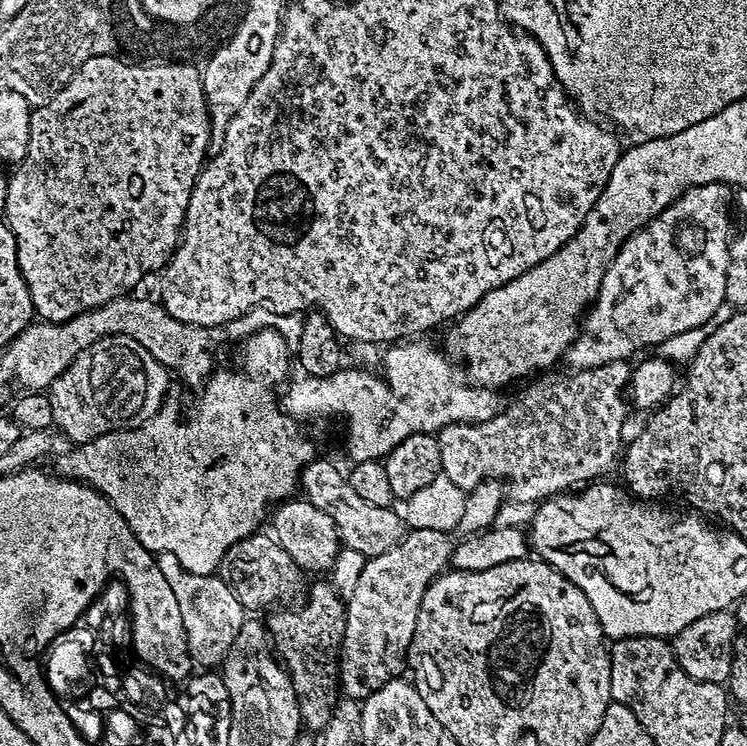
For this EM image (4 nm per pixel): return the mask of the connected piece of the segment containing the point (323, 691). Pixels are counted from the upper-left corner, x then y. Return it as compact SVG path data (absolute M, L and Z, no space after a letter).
M324 582L324 584L314 583L307 589L307 597L303 603L299 605L295 610L276 610L271 613L272 617L267 617L266 623L268 626L268 635L272 638L274 645L274 651L281 664L284 665L288 670L288 677L292 680L292 685L296 691L296 701L300 703L300 718L305 729L316 728L316 730L323 730L324 727L330 722L332 717L332 711L336 708L338 703L338 661L340 659L340 645L344 643L344 631L346 630L346 618L348 613L346 611L346 600L345 597L341 596L335 588L332 587L331 583Z

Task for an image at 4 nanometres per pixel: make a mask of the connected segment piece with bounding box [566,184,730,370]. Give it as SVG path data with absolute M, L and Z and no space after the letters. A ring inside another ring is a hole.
M707 184L691 188L689 192L684 192L678 199L671 204L662 214L655 216L645 228L635 232L633 236L620 248L620 252L614 258L614 262L606 270L602 280L600 293L596 296L596 302L588 309L586 317L582 322L580 335L568 347L566 353L566 364L568 360L569 369L579 370L581 368L597 368L603 364L609 364L615 360L627 361L628 356L636 352L636 348L648 348L659 346L670 338L682 334L686 330L701 328L707 320L725 307L724 295L726 294L726 270L728 269L728 245L730 243L730 231L728 232L728 208L730 212L730 188L727 184Z

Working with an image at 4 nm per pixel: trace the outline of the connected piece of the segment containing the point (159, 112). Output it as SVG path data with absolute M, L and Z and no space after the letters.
M113 54L110 56L99 56L98 58L90 58L90 62L83 64L75 74L70 78L68 85L58 94L54 94L45 104L39 105L33 111L30 118L30 138L28 139L28 149L24 155L24 159L19 164L15 165L14 171L8 176L8 189L6 190L6 208L2 213L3 219L10 226L10 230L16 239L16 250L18 252L18 266L22 278L26 282L26 286L30 290L30 298L32 299L33 313L41 321L50 324L61 324L64 320L74 318L80 312L88 312L91 308L102 306L106 302L118 299L119 296L129 295L133 291L135 284L140 284L144 280L144 275L148 271L153 274L159 273L167 264L172 253L175 252L177 244L180 242L181 235L184 230L184 219L186 218L186 210L190 206L190 194L196 185L196 179L199 178L200 172L206 163L206 153L208 152L208 139L212 133L212 127L208 121L208 107L206 106L206 94L202 90L202 72L195 63L178 64L175 62L144 62L148 64L127 64L124 60L119 60L119 55Z

